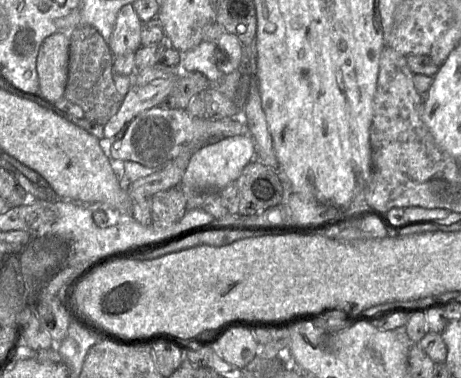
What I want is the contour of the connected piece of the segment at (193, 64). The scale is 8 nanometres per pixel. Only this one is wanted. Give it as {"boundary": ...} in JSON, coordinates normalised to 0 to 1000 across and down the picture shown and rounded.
{"boundary":[[[438,108],[430,122],[397,143],[393,185],[397,190],[432,190],[453,212],[471,217],[486,196],[466,167],[471,108]]]}

